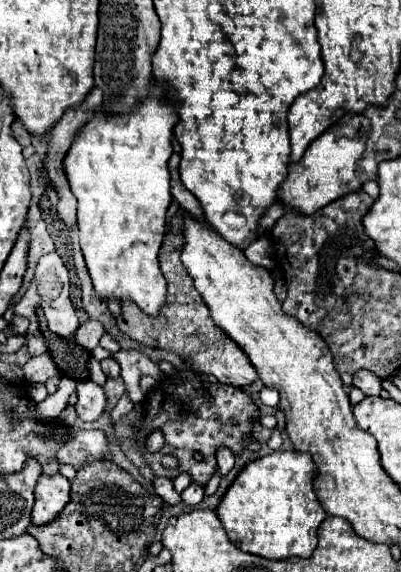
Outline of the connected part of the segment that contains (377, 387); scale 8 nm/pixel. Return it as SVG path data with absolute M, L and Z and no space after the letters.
M365 369L355 373L355 377L353 377L353 385L359 387L365 395L379 395L383 391L381 383L383 381L379 377L375 377L371 371L365 371Z

